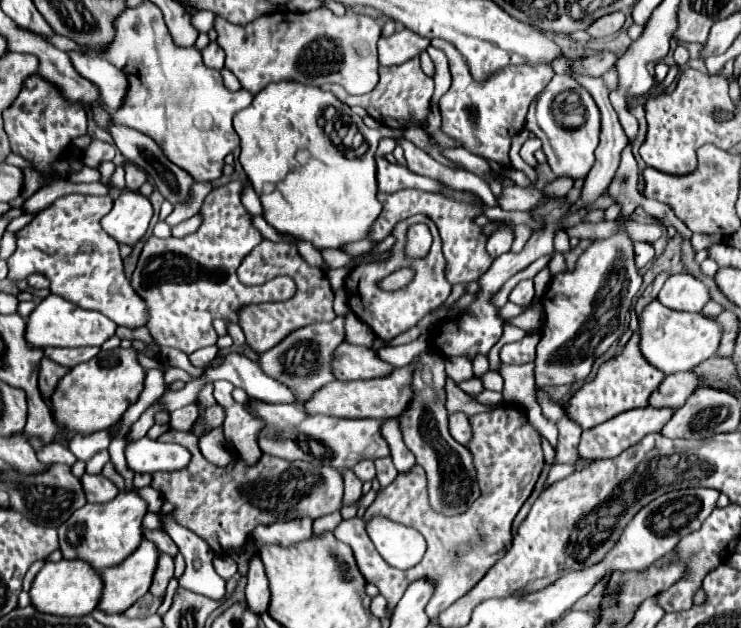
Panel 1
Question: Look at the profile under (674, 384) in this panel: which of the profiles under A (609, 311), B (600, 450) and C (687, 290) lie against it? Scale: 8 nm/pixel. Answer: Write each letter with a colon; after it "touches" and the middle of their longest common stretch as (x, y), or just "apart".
A: apart
B: touches (661, 407)
C: apart

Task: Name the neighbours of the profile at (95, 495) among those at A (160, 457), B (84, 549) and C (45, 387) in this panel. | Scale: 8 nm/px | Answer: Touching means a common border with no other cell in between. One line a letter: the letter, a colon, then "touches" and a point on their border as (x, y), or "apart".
A: apart
B: touches (105, 502)
C: apart

